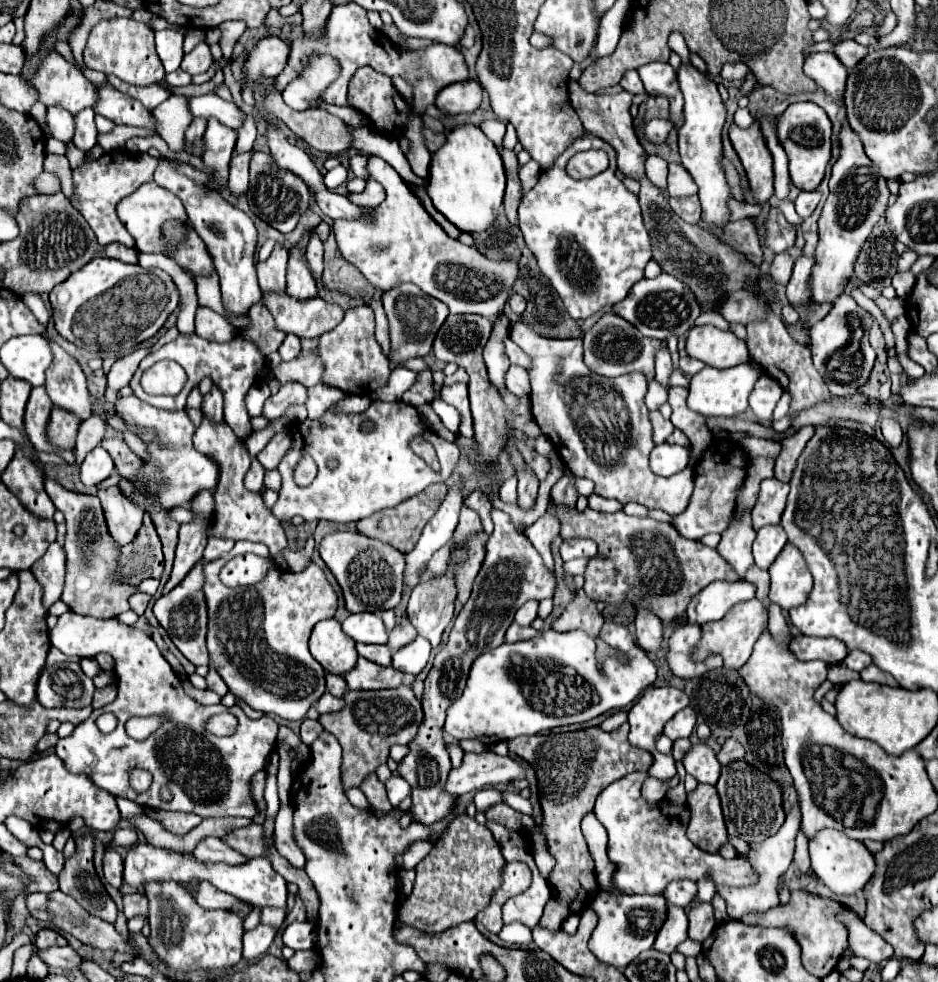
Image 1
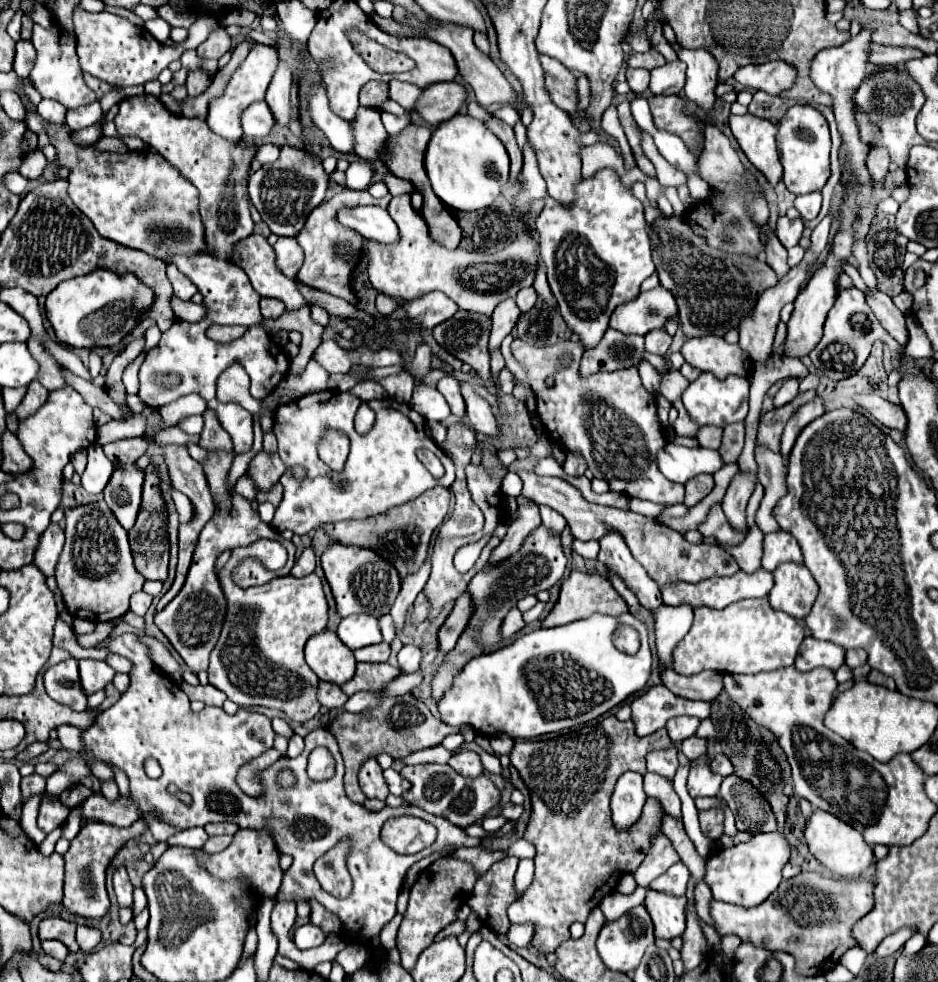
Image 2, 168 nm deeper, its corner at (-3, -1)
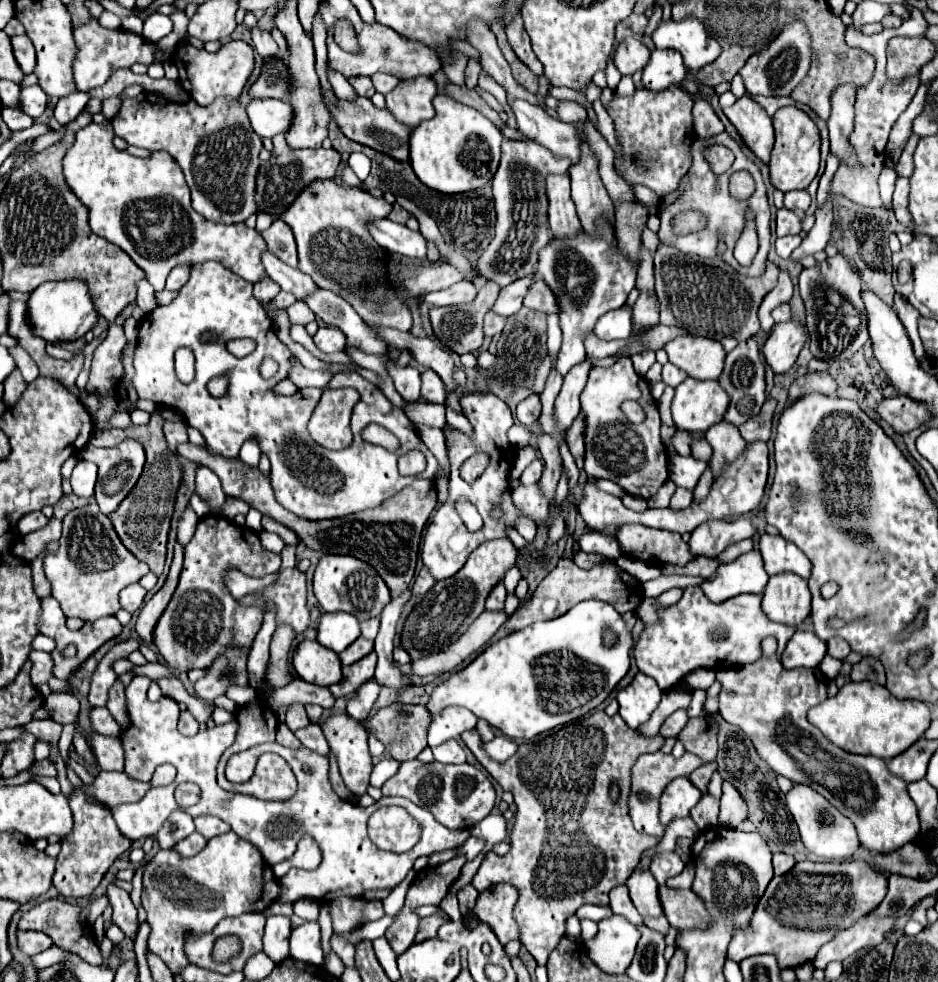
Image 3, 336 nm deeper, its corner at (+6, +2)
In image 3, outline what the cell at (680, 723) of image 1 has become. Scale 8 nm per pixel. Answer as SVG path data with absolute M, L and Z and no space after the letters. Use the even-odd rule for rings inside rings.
M678 709L674 711L660 727L660 735L662 737L678 737L678 733L684 729L684 725L688 723L688 715L686 709Z

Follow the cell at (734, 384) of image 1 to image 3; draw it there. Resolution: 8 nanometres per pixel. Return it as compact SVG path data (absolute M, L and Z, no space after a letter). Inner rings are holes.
M686 379L676 387L672 399L672 419L680 431L706 433L724 419L730 397L718 381Z

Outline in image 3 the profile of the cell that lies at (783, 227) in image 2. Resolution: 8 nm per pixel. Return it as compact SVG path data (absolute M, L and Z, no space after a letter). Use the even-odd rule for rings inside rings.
M778 209L778 217L776 217L776 233L778 237L784 235L796 235L802 231L802 215L788 211L788 209Z

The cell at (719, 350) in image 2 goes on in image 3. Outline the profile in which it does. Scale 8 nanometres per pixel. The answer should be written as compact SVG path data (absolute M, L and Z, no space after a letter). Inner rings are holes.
M692 335L670 341L666 345L666 353L670 357L670 363L700 381L718 379L726 357L726 351L720 341Z

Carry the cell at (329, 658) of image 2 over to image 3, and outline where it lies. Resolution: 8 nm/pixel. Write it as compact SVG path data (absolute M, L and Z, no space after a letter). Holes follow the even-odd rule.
M302 641L292 653L292 667L300 679L314 683L314 685L322 685L322 687L328 687L342 679L342 663L338 655L332 653L330 649L324 649L318 641Z

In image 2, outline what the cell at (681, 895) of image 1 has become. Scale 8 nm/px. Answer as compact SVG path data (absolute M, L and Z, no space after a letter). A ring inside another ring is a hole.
M677 862L665 874L655 878L649 884L649 888L657 890L657 892L663 892L663 894L671 894L671 896L685 896L687 880L689 880L687 866L683 862Z

